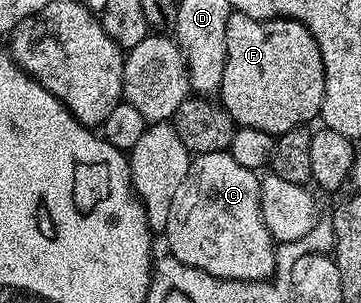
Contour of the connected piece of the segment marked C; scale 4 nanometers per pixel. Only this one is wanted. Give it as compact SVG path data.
M221 150L220 152L208 152L191 157L188 176L184 176L184 181L180 183L180 188L176 188L176 196L172 199L172 208L168 208L168 224L164 231L166 242L170 245L168 250L169 257L180 260L180 264L188 264L200 272L208 272L208 276L216 276L224 280L236 280L237 282L264 282L275 277L274 265L277 264L278 258L274 255L276 243L274 237L268 232L264 224L264 216L260 212L260 178L257 173L232 160L229 152Z

